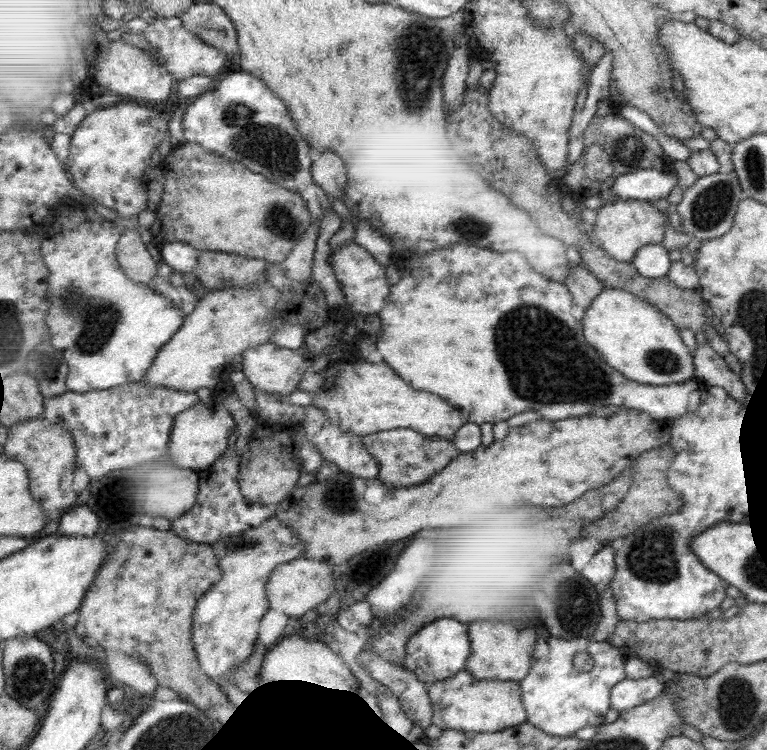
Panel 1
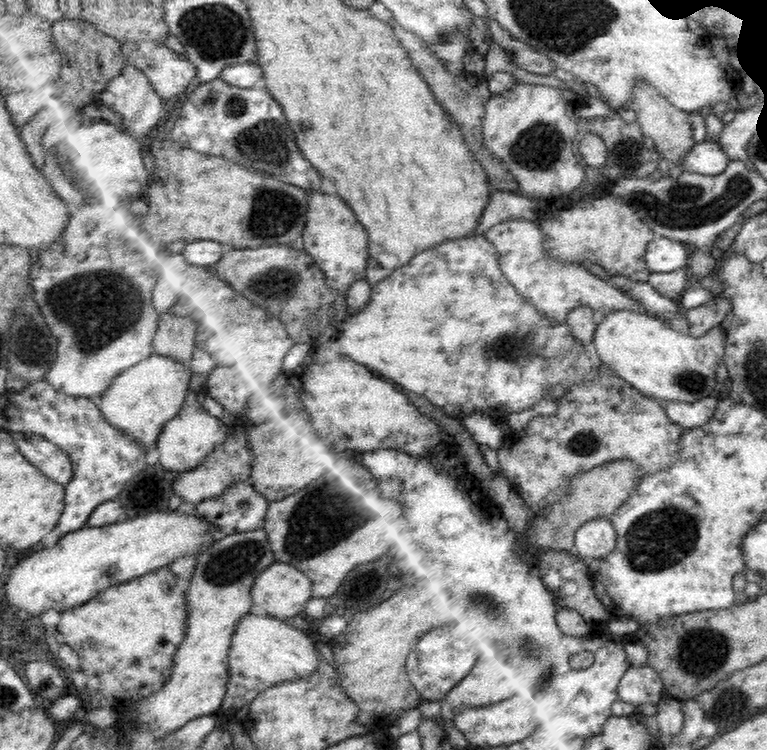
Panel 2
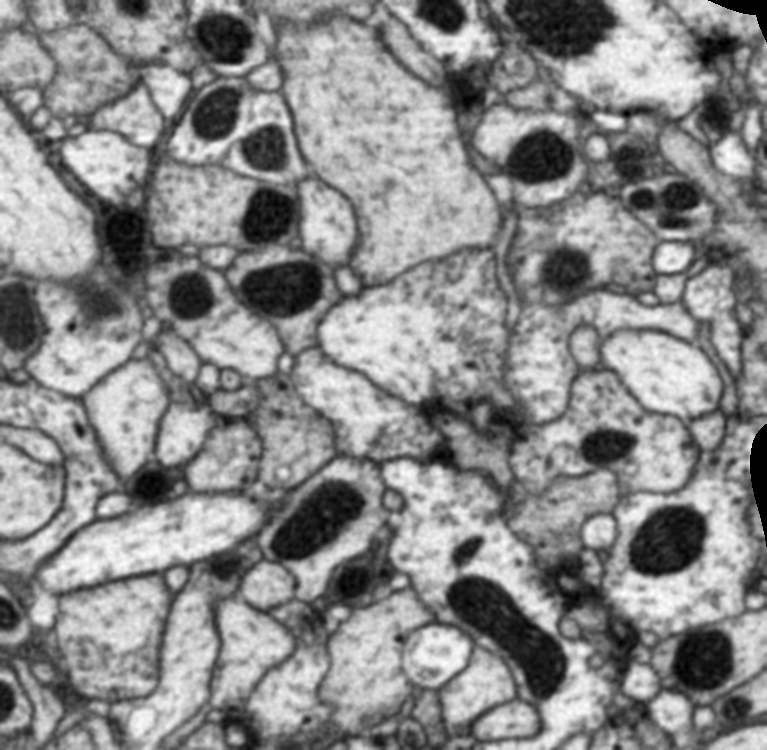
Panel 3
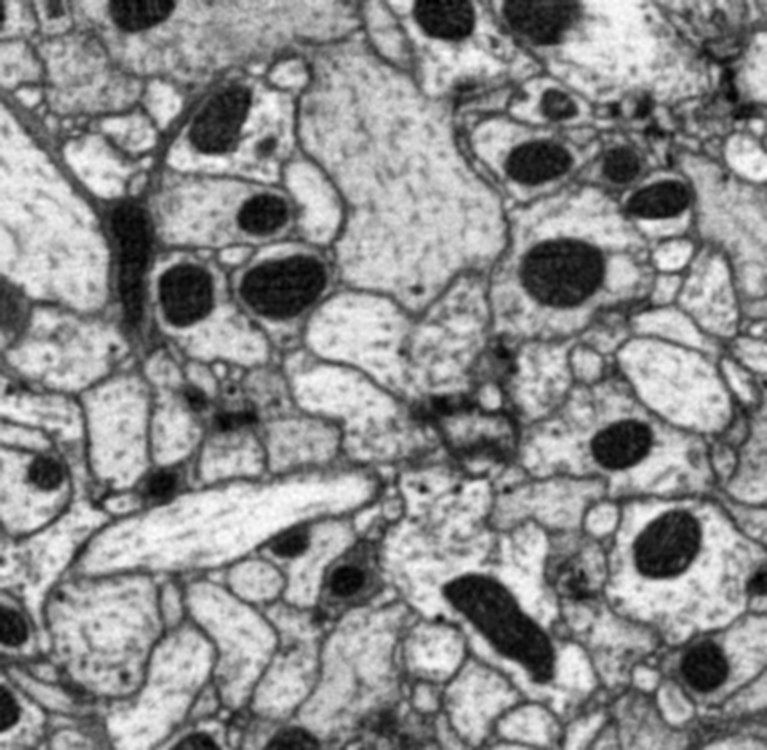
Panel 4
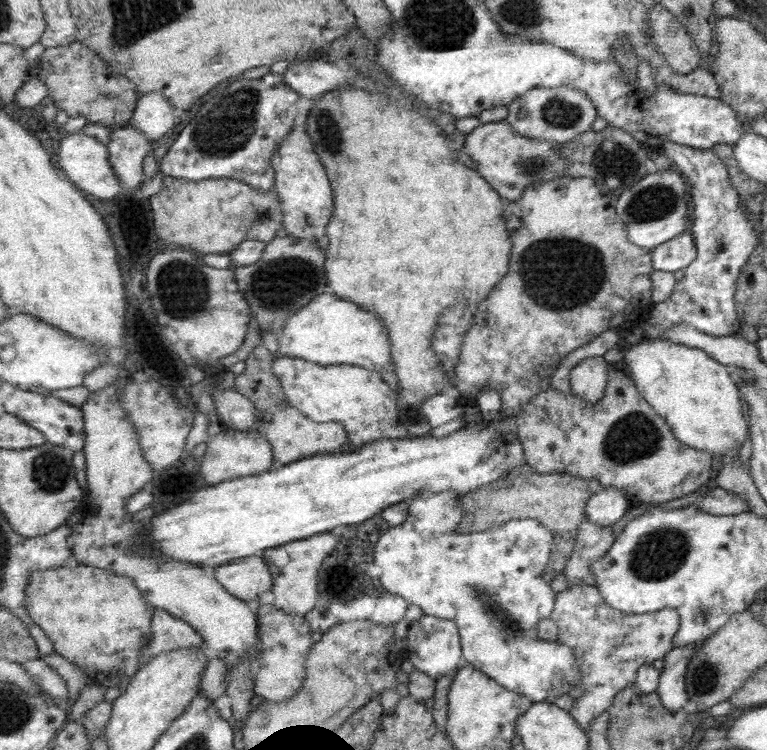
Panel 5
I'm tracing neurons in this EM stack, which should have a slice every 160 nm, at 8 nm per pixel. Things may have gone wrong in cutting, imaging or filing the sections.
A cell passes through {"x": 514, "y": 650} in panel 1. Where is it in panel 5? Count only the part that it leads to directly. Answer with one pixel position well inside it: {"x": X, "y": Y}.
{"x": 483, "y": 716}

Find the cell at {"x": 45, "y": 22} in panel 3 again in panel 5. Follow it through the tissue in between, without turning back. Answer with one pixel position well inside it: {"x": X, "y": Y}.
{"x": 63, "y": 29}

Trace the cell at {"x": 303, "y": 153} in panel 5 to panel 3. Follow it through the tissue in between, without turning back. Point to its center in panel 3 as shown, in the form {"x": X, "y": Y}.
{"x": 330, "y": 230}

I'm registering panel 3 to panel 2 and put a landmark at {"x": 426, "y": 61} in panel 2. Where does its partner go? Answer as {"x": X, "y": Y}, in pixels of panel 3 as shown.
{"x": 429, "y": 65}

